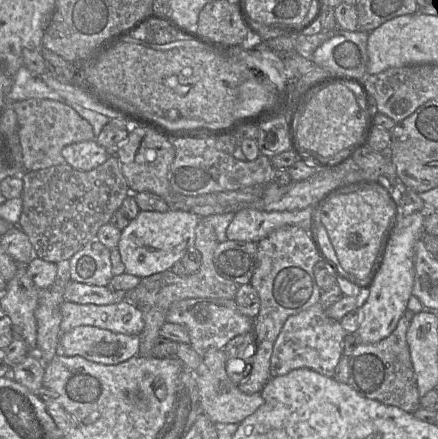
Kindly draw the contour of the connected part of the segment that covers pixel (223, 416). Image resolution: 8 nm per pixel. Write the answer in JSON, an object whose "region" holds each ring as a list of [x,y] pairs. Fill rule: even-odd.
{"region":[[[210,348],[196,371],[200,394],[200,407],[215,423],[241,423],[253,414],[264,402],[261,392],[242,392],[227,372],[227,356],[224,349]]]}

